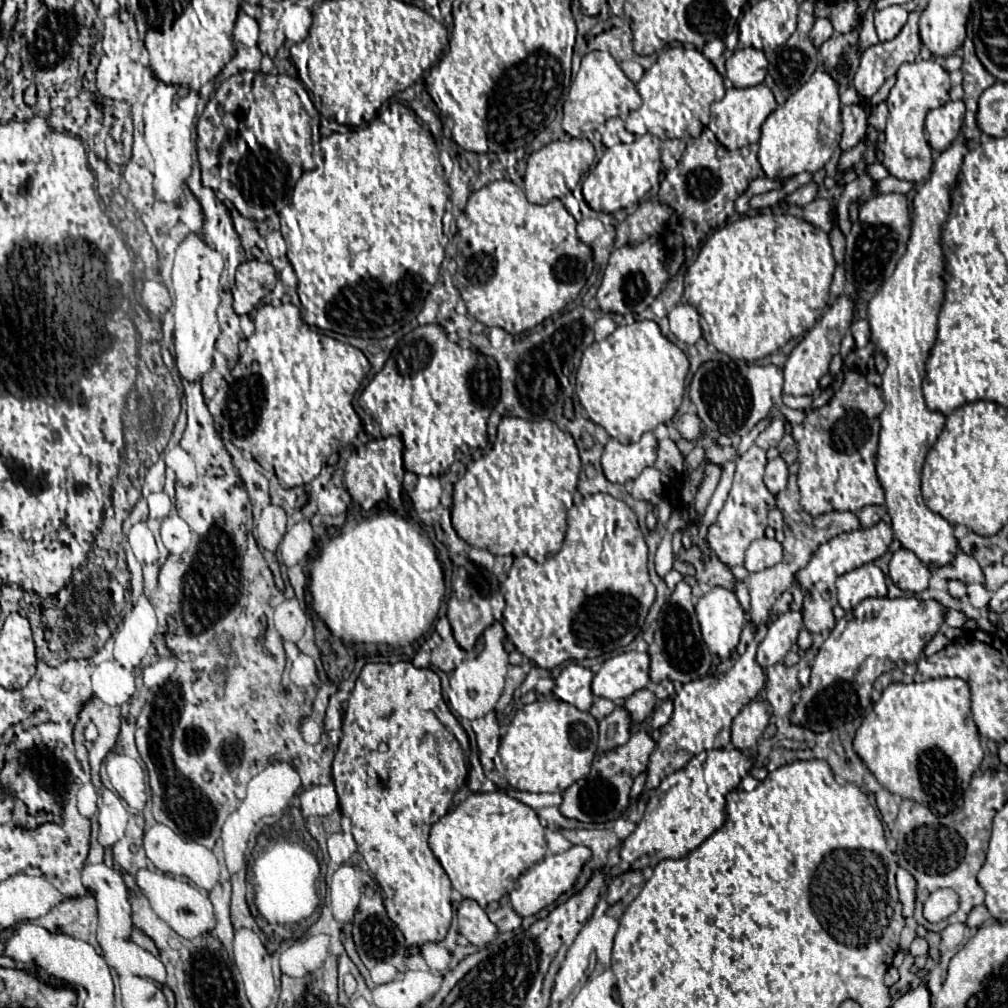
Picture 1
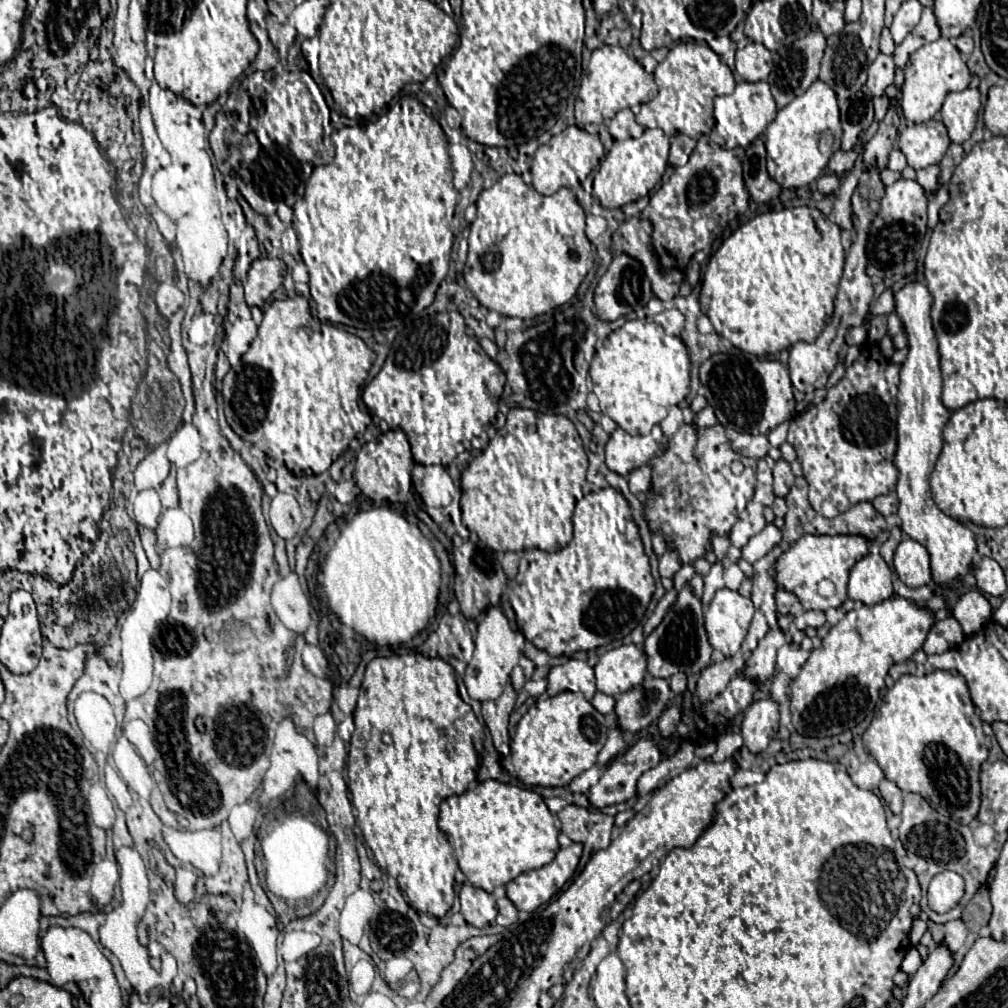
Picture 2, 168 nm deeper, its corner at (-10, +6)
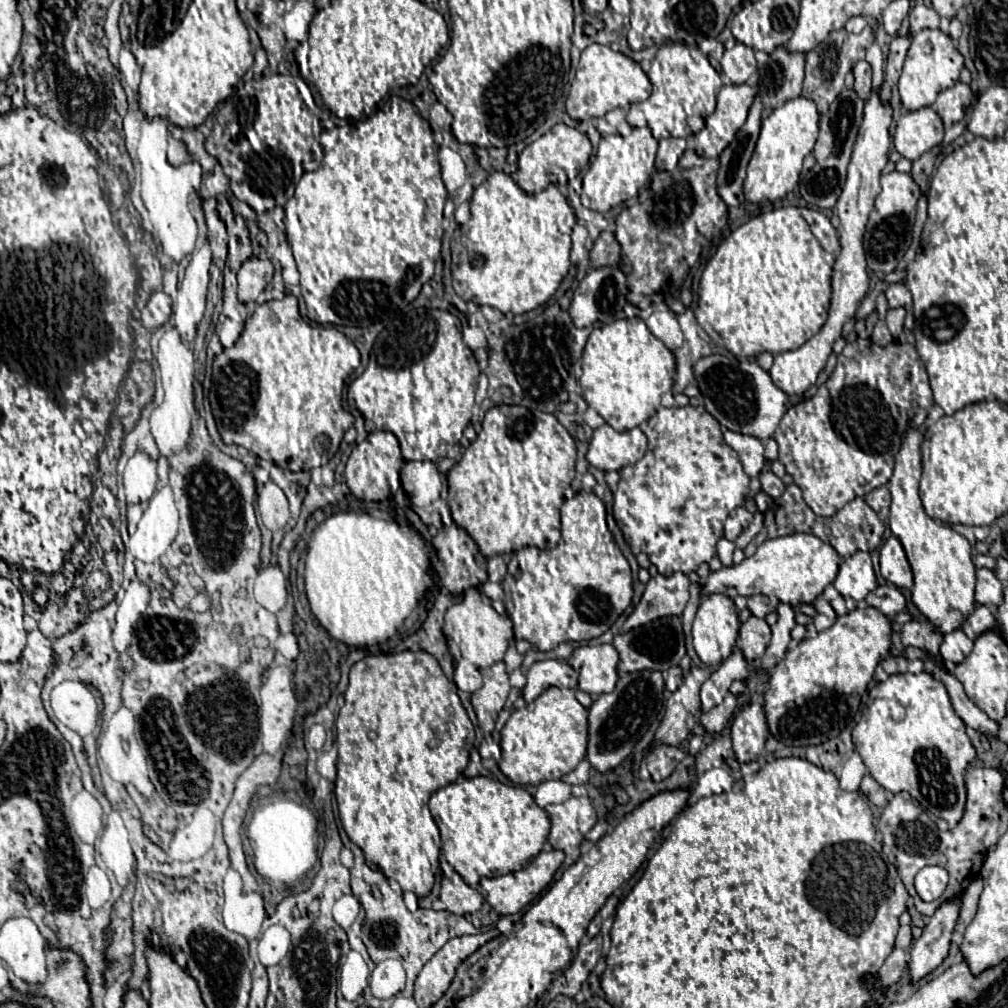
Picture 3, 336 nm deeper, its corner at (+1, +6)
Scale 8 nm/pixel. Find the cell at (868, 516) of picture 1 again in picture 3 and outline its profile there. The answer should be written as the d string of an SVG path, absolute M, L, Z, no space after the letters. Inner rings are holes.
M883 485L879 489L873 489L871 493L865 495L865 501L867 505L873 509L873 511L881 511L883 507L889 507L891 505L891 495L889 495L889 489Z

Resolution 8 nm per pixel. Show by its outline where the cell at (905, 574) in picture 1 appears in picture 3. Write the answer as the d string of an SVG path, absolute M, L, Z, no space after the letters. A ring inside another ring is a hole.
M889 537L881 547L881 575L901 589L913 587L913 571L897 537Z

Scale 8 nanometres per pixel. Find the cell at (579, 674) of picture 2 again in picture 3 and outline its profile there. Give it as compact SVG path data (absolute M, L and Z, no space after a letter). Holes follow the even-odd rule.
M551 659L551 661L537 661L527 673L527 685L523 689L523 697L527 703L537 699L547 687L577 687L577 671L571 665Z

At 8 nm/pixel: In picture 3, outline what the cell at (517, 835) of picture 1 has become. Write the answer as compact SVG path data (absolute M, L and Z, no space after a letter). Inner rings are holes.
M471 777L463 781L455 781L439 791L435 791L429 799L431 815L441 831L443 839L443 857L447 863L463 877L463 881L471 887L477 887L481 877L499 877L513 871L521 871L533 861L549 835L549 817L535 803L533 795L521 787L503 785L491 777Z

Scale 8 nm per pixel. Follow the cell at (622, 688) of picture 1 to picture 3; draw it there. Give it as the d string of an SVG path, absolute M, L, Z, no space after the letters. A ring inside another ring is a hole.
M583 645L573 653L573 669L579 673L579 689L589 695L613 691L619 679L619 653L613 645Z

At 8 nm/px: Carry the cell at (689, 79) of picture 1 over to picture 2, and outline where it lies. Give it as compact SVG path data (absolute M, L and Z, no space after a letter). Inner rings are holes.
M679 42L670 49L666 59L658 63L654 71L656 85L660 93L648 105L656 115L658 127L670 137L676 133L696 137L710 135L716 119L712 115L712 101L718 95L728 95L734 91L734 75L728 65L720 61L720 57L710 49L706 42Z

